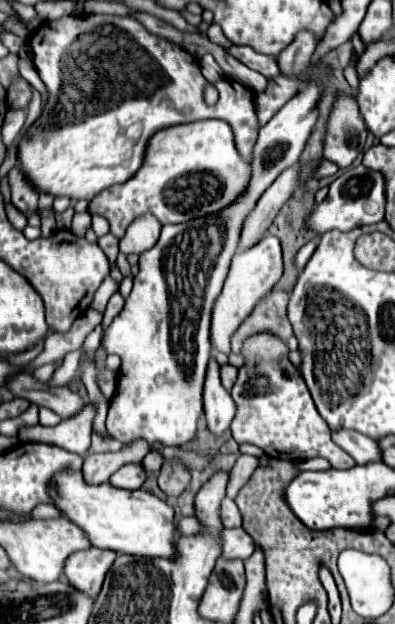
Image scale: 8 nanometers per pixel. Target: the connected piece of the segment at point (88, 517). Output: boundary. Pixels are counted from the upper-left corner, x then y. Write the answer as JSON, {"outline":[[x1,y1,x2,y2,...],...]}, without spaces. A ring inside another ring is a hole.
{"outline":[[58,471,54,475,54,487,50,487,50,499,54,499,54,507,68,517,74,525,78,525,86,537,90,539,90,545,98,549,112,549,116,553,130,553,130,555,144,555,144,557,172,557,174,551,174,539,176,539,176,519,174,511,168,503,158,499,152,493,146,491,128,491,128,489,116,489,110,483,102,485,88,485,82,479,82,471]]}

